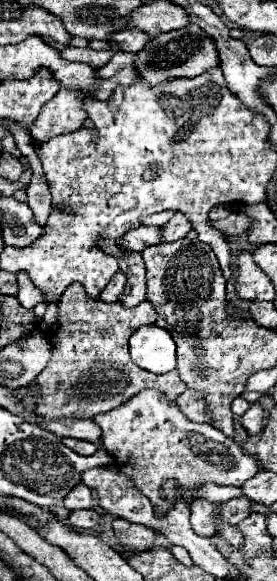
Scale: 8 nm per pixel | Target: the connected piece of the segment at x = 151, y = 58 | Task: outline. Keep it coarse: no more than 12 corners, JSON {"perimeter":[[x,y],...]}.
{"perimeter":[[197,24],[159,34],[137,54],[149,84],[195,78],[219,64]]}

